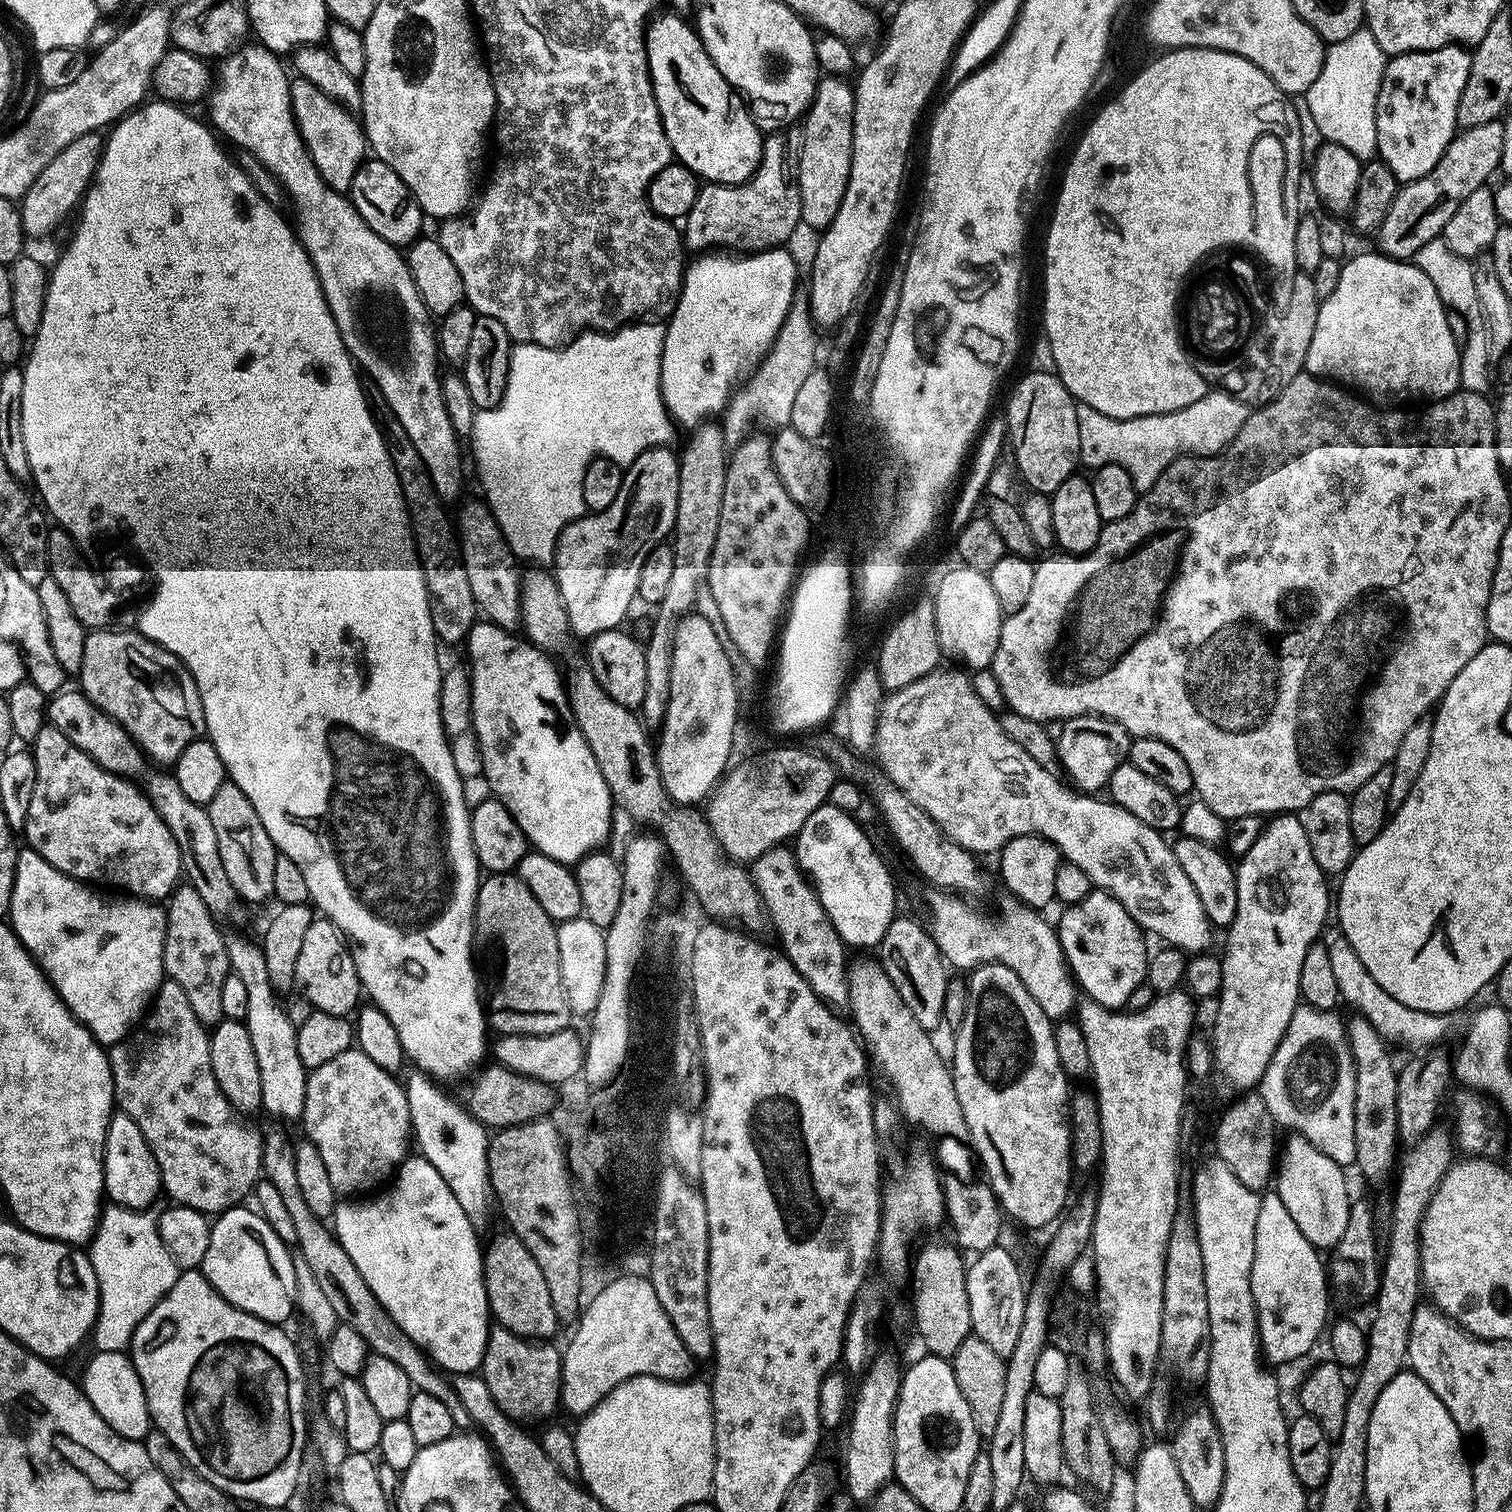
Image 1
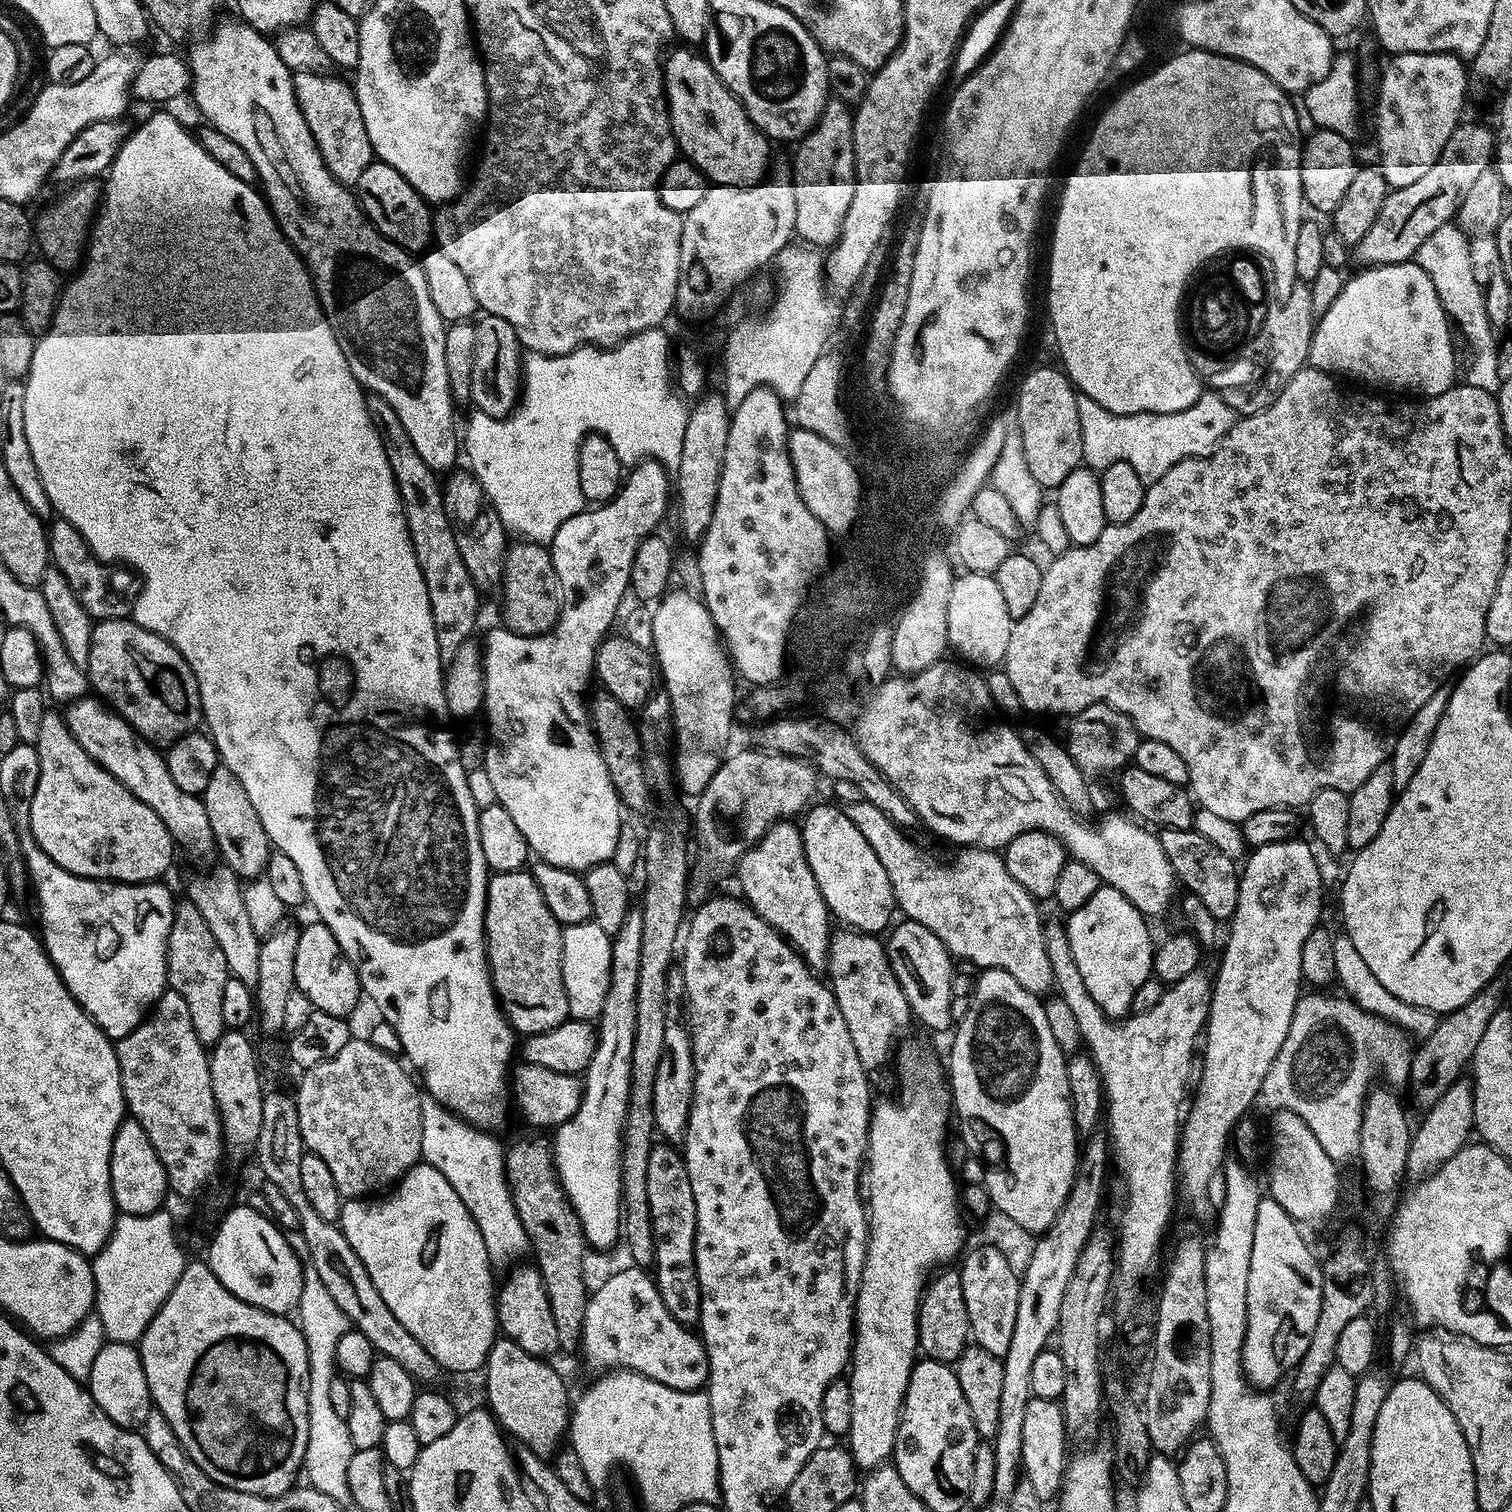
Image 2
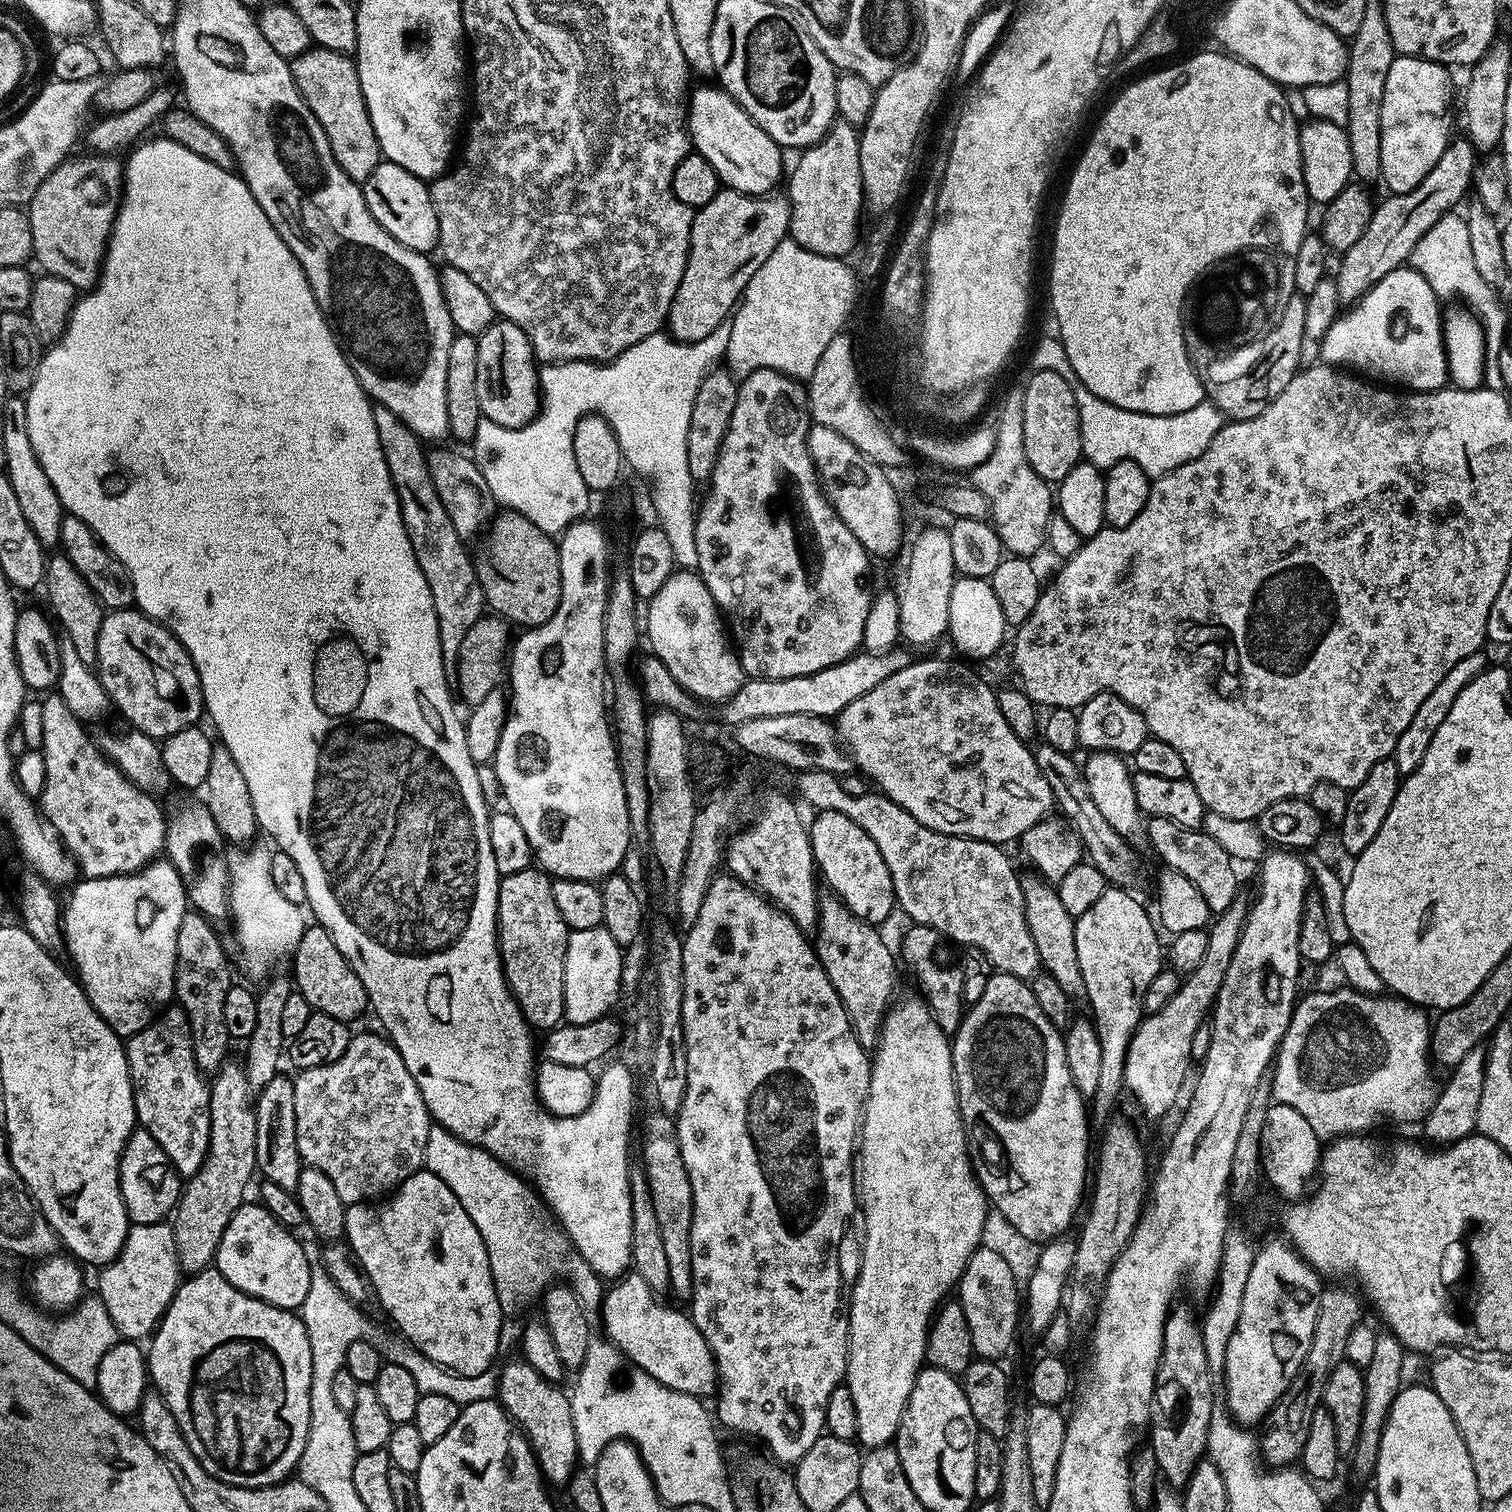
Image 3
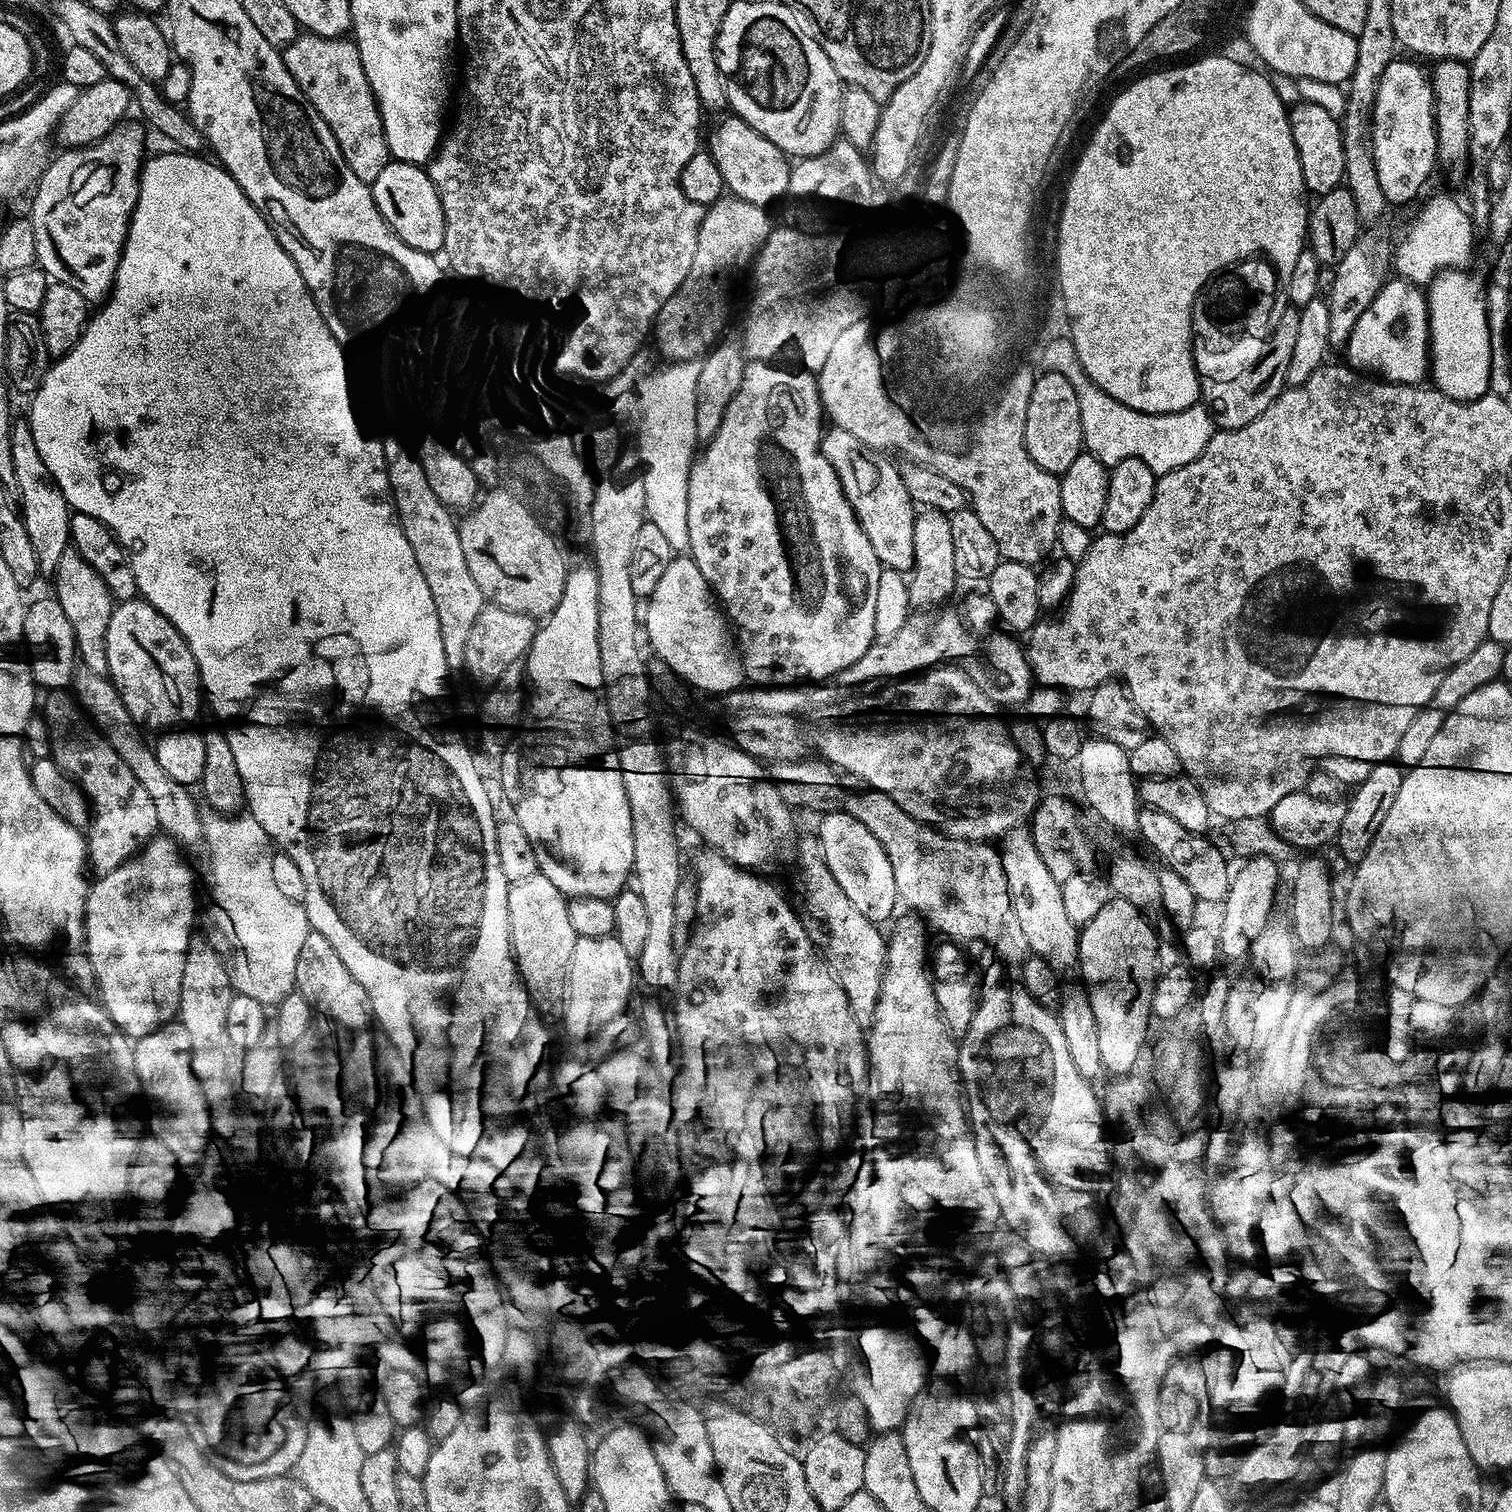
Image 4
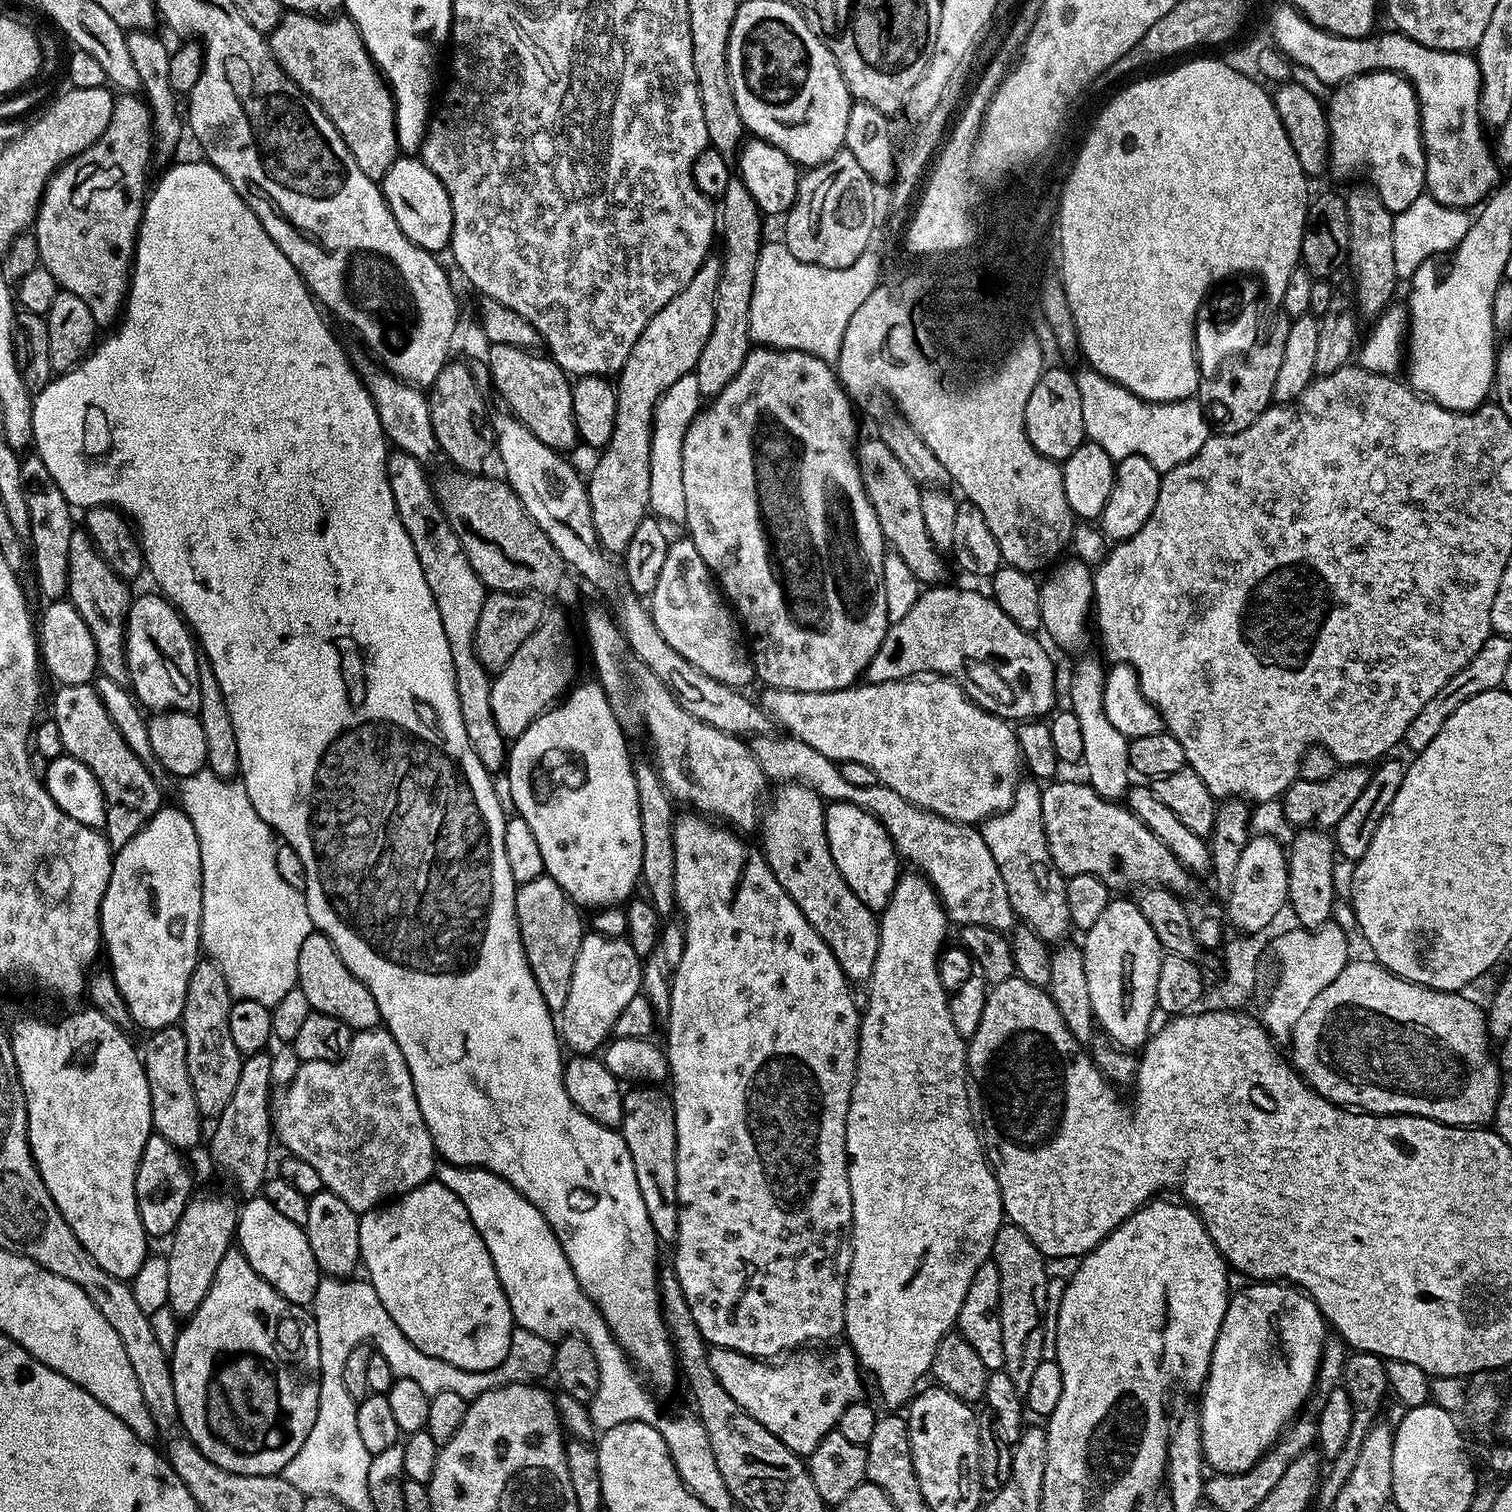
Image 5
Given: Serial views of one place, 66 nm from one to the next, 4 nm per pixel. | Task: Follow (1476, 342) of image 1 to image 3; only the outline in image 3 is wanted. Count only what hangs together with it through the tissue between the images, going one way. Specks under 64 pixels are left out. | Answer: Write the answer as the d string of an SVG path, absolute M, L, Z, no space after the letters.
M1449 214L1438 218L1422 238L1418 238L1418 246L1414 246L1410 257L1410 266L1426 282L1430 282L1430 290L1441 301L1447 302L1457 296L1457 301L1463 302L1478 317L1484 328L1484 384L1485 387L1503 391L1506 378L1502 374L1500 358L1504 346L1506 330L1506 312L1494 296L1495 289L1484 282L1474 266L1473 251L1470 250L1469 231L1467 223L1462 218Z

